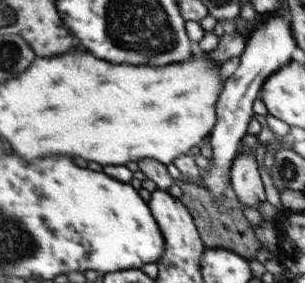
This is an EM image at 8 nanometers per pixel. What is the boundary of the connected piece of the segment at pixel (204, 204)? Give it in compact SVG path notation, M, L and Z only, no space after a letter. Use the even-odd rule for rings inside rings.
M174 180L173 184L180 187L182 194L178 199L186 207L190 217L193 219L205 248L230 250L246 260L255 257L256 253L261 249L260 240L254 236L252 227L244 218L241 205L234 196L226 195L225 199L214 201L212 195L200 185L183 183L179 180Z

